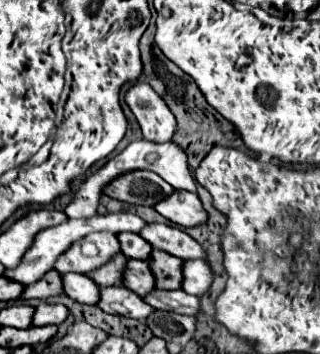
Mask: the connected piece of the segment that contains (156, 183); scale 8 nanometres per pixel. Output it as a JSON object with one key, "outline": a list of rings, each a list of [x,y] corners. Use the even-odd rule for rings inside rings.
{"outline":[[[128,171],[102,189],[112,199],[132,203],[132,205],[146,205],[154,207],[158,201],[168,197],[172,193],[172,185],[166,183],[162,177],[158,177],[152,171]]]}

